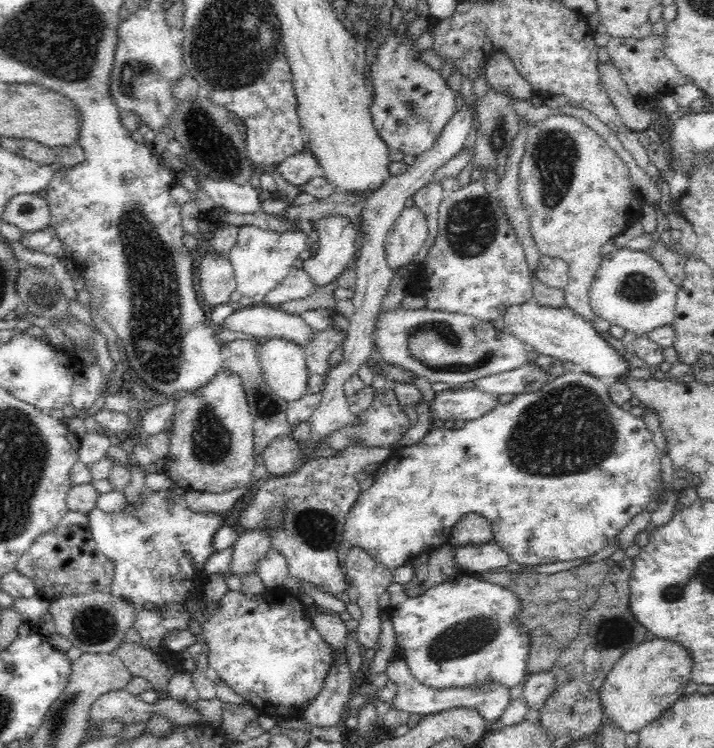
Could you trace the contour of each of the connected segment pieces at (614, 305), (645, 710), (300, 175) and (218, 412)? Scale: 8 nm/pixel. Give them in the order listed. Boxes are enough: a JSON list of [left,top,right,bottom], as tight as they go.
[[588,247,678,335],[600,637,693,732],[277,144,324,187],[163,368,256,494]]

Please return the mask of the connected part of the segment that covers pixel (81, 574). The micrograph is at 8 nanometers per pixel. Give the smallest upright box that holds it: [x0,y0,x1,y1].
[16,511,114,601]

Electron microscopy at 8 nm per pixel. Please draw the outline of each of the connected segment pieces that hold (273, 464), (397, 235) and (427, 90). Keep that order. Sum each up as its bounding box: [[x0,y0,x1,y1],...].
[[264,436,302,476],[385,207,427,272],[370,30,456,157]]

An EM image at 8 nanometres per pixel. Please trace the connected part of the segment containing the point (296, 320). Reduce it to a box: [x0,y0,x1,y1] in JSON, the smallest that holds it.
[220,304,316,346]

